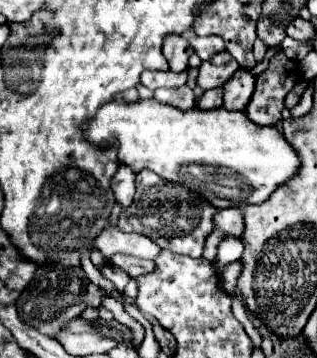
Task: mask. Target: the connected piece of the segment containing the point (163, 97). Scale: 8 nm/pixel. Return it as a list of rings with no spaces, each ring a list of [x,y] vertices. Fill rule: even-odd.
[[[157,89],[155,99],[163,105],[171,105],[181,111],[195,107],[195,93],[191,89]]]

